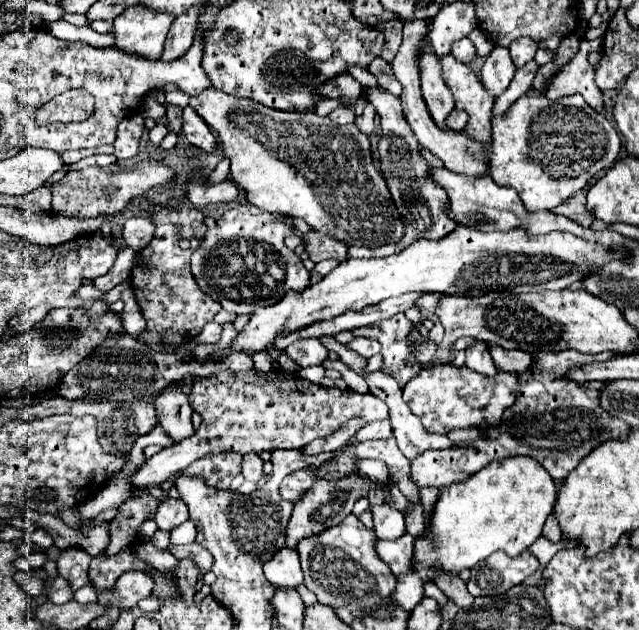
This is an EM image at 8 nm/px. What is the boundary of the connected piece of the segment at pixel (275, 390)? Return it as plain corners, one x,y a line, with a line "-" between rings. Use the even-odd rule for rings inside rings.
223,368
209,378
193,378
189,402
203,418
201,426
193,436
179,440
151,456
131,478
131,496
137,498
139,494
145,494
149,484
163,484
175,472
185,470
203,456
213,456
219,452
259,454
285,448
299,450
315,438
327,438
353,416
363,416
367,422
389,416
385,402
377,400
373,394
363,396
351,390
339,390
337,386
313,384
299,374
285,374
281,382
269,382
263,374
267,372
257,368
245,372

